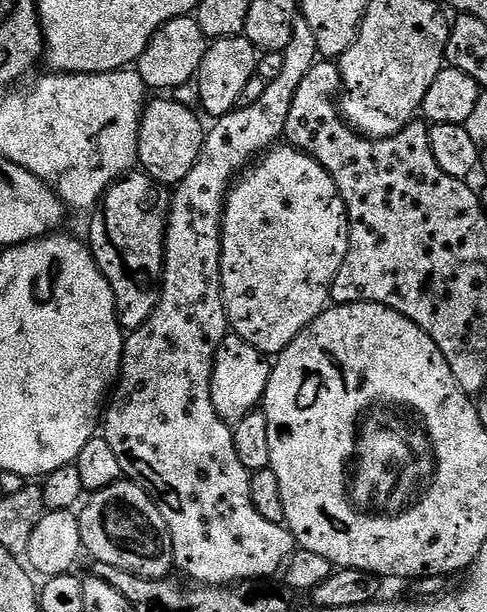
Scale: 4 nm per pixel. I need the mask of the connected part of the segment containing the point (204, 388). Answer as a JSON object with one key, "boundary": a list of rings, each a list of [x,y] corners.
{"boundary":[[[301,17],[292,25],[292,41],[288,41],[286,50],[282,52],[284,66],[276,77],[276,81],[266,84],[264,94],[256,102],[247,107],[235,107],[226,115],[219,115],[213,120],[214,128],[206,131],[206,140],[200,149],[200,157],[196,165],[192,165],[192,173],[184,177],[173,188],[170,196],[170,216],[166,219],[166,241],[162,249],[162,285],[158,296],[158,308],[152,313],[152,317],[140,329],[129,332],[125,336],[122,344],[122,370],[118,376],[118,382],[112,391],[112,398],[104,411],[104,437],[108,445],[112,445],[112,453],[116,453],[116,461],[120,461],[120,469],[123,476],[129,482],[135,483],[160,509],[164,521],[170,530],[170,540],[172,541],[172,553],[174,554],[174,566],[180,572],[187,575],[187,580],[203,587],[224,587],[227,585],[237,585],[246,579],[269,580],[270,575],[274,575],[283,570],[286,560],[294,554],[296,544],[285,526],[264,521],[260,513],[256,513],[256,507],[252,505],[250,497],[250,476],[251,472],[240,465],[240,456],[236,454],[234,444],[234,433],[231,424],[223,421],[216,413],[216,405],[212,405],[212,369],[214,368],[214,358],[218,352],[218,347],[224,341],[228,333],[226,322],[226,307],[222,304],[222,278],[220,277],[220,257],[222,256],[222,214],[226,208],[226,194],[229,193],[232,184],[238,176],[258,158],[264,151],[269,151],[285,136],[288,125],[288,113],[292,110],[292,97],[296,97],[296,89],[300,89],[300,81],[308,77],[308,69],[312,69],[315,63],[319,62],[320,56],[316,49],[316,37],[312,34],[312,28],[308,26],[308,21]]]}

